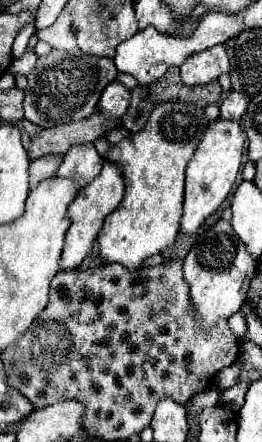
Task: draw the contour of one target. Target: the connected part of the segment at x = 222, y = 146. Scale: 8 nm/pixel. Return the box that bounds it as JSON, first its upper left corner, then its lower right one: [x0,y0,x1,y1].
[181,121,243,235]

